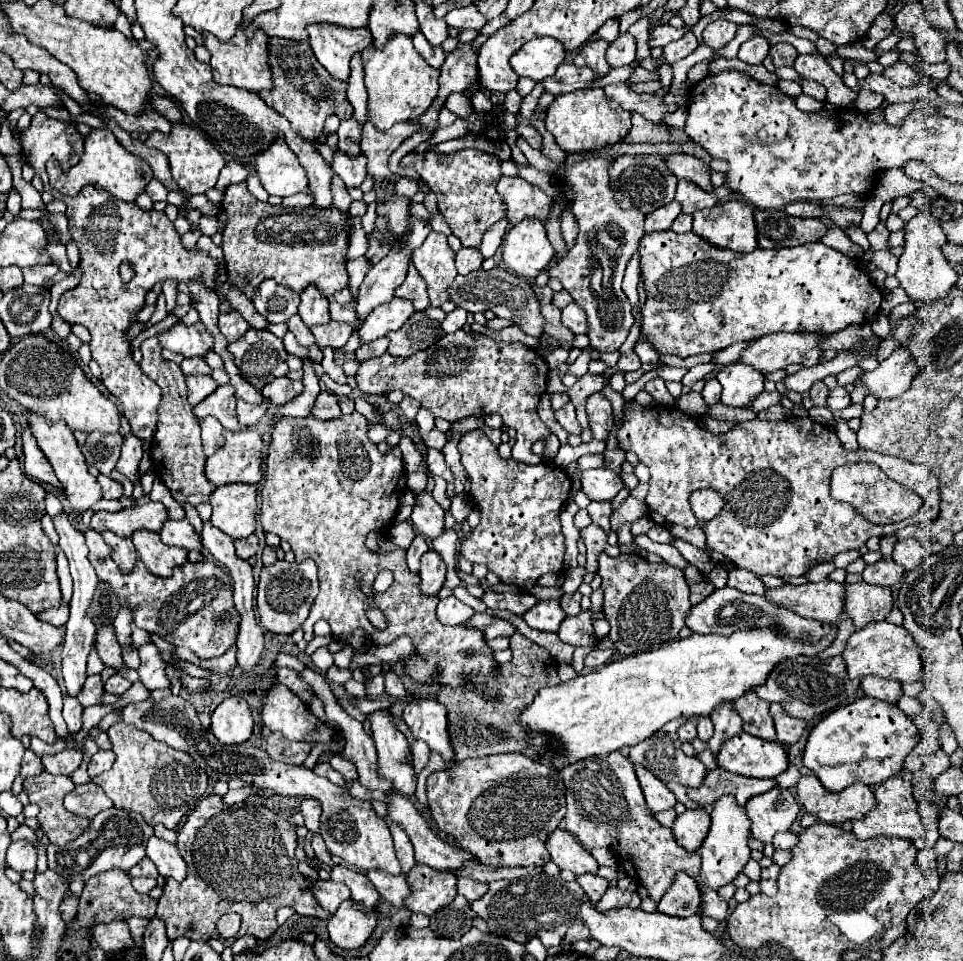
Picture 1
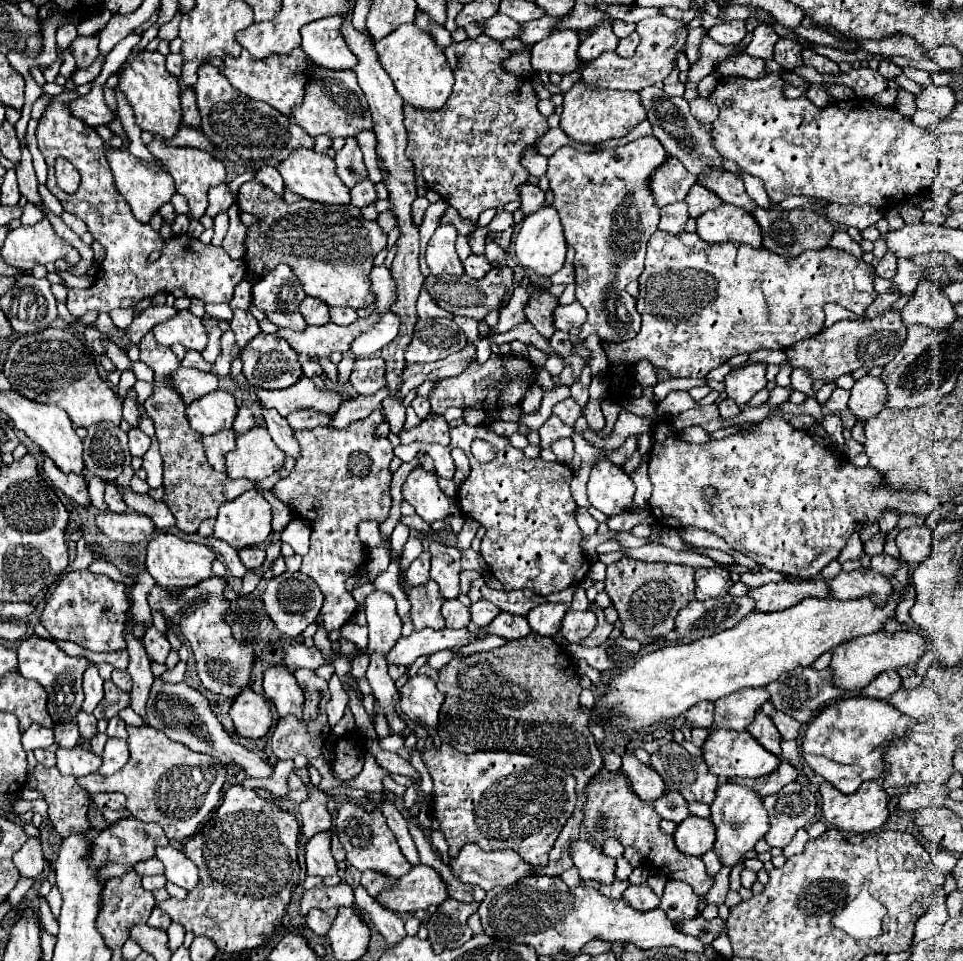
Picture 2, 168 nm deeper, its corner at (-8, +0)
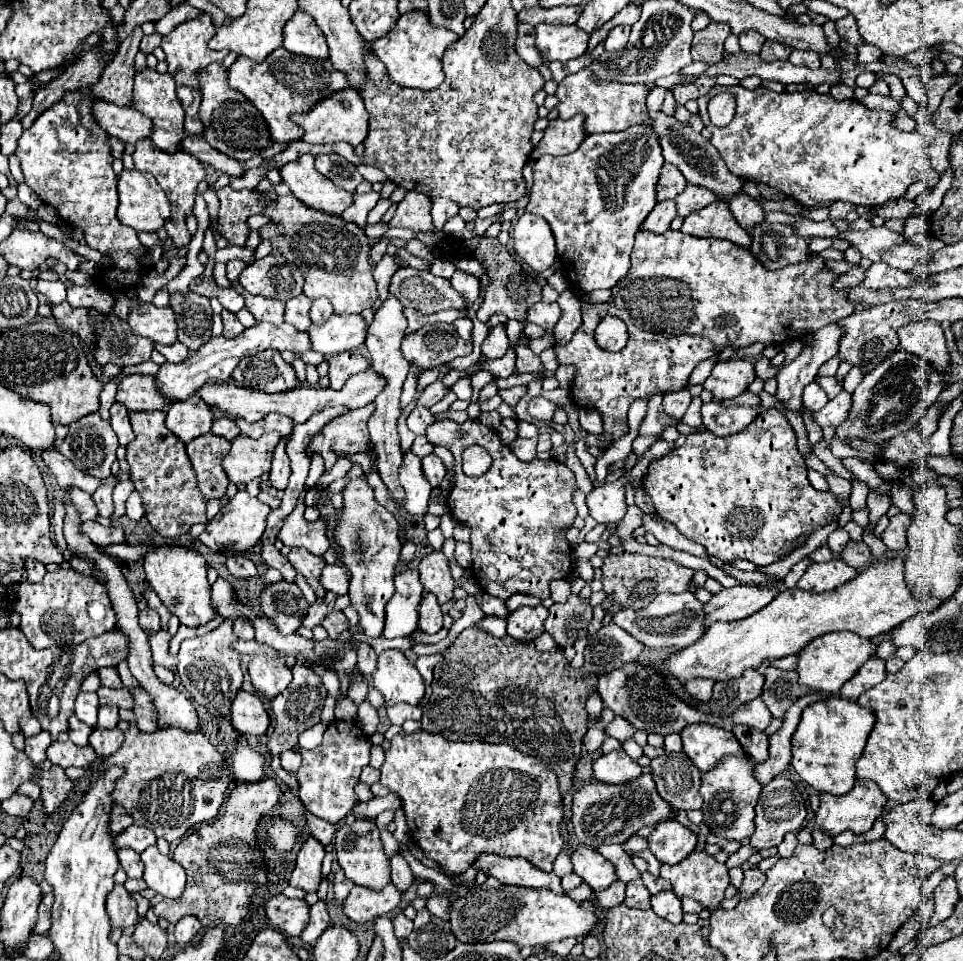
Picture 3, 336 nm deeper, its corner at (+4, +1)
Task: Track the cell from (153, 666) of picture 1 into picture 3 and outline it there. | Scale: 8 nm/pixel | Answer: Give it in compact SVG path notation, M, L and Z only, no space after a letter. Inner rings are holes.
M143 609L143 611L139 611L139 625L141 625L141 629L143 629L147 635L157 633L157 631L161 629L161 625L159 625L159 615L157 615L153 609Z

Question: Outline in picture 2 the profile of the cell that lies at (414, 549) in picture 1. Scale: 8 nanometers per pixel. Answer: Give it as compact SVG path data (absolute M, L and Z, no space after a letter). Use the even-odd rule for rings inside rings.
M423 552L411 566L409 566L409 570L403 574L403 578L401 578L401 586L403 586L403 590L407 592L407 590L411 590L411 588L415 588L415 586L419 586L419 584L427 584L429 582L429 552Z

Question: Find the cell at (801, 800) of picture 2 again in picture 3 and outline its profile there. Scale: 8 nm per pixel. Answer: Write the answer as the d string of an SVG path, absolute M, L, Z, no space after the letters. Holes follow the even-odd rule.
M775 777L769 785L765 785L761 789L761 797L757 801L757 807L755 807L755 821L757 821L757 829L753 833L753 837L749 839L749 843L761 851L761 849L767 849L767 847L775 847L783 841L783 835L787 831L797 831L801 829L801 823L805 819L805 803L801 799L801 793L795 789L793 781L789 781L787 777Z

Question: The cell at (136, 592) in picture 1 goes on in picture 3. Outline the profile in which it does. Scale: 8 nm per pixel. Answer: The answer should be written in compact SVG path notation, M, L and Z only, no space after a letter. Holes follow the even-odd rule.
M229 621L229 623L219 625L215 631L207 633L207 635L185 639L181 643L181 649L177 655L179 657L177 671L179 671L181 683L191 693L193 701L203 705L209 713L217 713L223 717L229 715L231 701L243 683L241 653L231 647L231 643L235 643L237 639L239 637L233 633L233 623Z

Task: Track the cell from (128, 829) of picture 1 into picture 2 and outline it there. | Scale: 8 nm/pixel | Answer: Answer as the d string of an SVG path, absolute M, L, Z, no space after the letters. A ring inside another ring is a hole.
M125 818L125 820L119 820L115 822L113 826L105 828L103 832L99 832L97 838L93 838L93 848L91 848L91 866L103 866L103 864L131 864L135 866L137 862L141 860L149 860L155 856L155 848L157 846L167 846L169 840L163 832L161 826L157 824L145 824L141 820L135 820L135 818Z

